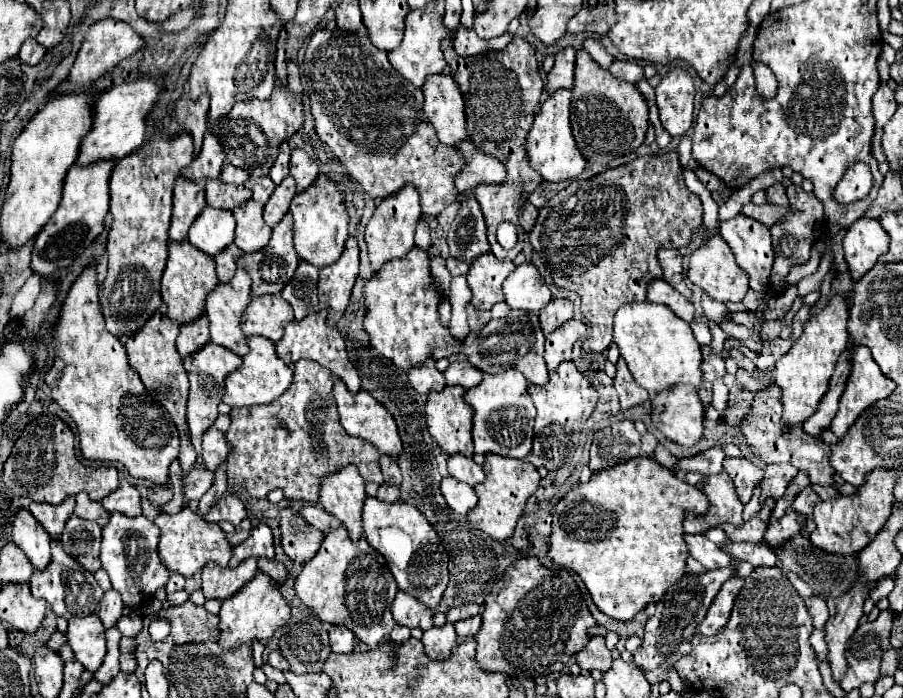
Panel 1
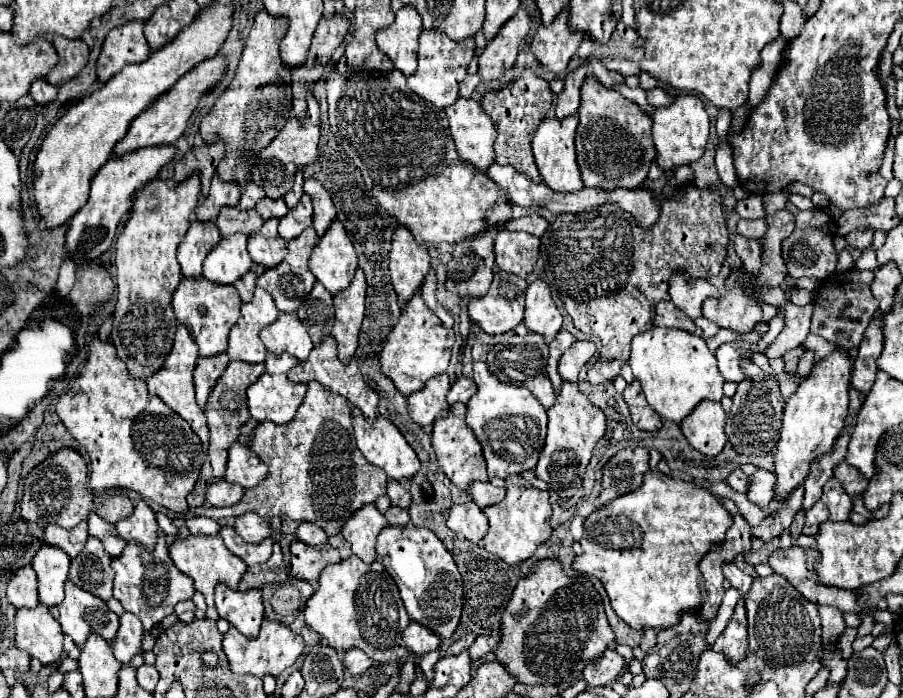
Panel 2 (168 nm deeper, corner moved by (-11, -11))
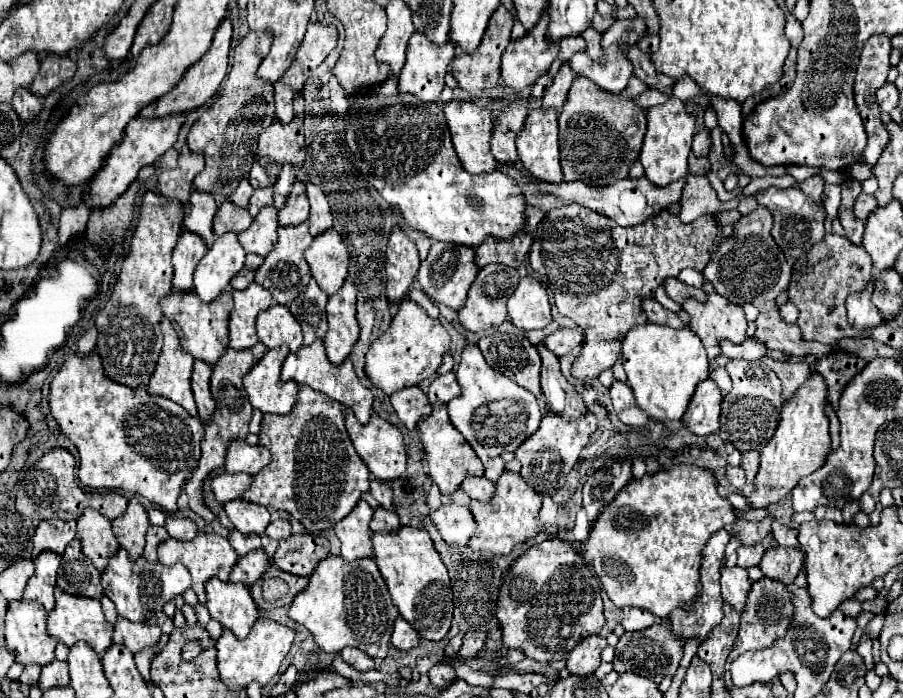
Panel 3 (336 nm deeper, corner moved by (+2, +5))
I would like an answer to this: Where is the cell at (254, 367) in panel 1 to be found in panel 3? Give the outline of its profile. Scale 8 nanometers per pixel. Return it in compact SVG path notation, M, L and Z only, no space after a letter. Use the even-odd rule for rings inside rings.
M285 346L277 350L267 350L257 366L249 370L243 378L253 408L261 410L263 414L289 414L297 402L299 386L295 382L283 382L279 378L287 354L289 348Z

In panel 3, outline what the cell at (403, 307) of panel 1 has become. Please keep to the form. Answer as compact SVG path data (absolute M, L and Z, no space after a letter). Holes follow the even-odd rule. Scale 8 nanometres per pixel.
M403 300L387 332L371 344L365 356L365 374L373 386L381 388L385 394L391 396L393 392L403 390L407 386L419 386L443 364L443 356L449 350L451 338L445 328L437 320L429 318L419 304Z

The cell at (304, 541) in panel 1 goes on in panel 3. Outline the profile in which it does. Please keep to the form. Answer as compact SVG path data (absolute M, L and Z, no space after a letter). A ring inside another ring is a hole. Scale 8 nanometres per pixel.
M293 534L279 542L273 564L295 576L311 576L313 568L329 556L329 540L315 534Z

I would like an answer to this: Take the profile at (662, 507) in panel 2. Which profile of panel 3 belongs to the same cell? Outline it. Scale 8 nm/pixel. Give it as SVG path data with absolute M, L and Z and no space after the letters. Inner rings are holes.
M679 464L657 474L645 474L641 480L631 480L603 510L589 534L589 540L581 546L581 554L593 560L593 568L615 606L637 606L665 618L675 608L693 606L691 602L699 596L701 550L711 534L735 520L737 516L729 500L717 494L717 480L713 472L699 466Z

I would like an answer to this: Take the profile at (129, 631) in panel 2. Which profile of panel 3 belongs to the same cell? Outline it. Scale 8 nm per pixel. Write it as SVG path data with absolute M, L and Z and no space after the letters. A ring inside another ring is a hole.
M119 618L115 624L113 642L123 644L133 654L137 654L149 646L155 646L159 636L161 636L159 626L147 626L147 624L137 624L137 622L129 622L125 618Z

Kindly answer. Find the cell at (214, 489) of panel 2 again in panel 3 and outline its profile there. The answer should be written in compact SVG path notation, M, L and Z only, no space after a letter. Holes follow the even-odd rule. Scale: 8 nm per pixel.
M223 472L219 476L213 478L211 482L211 488L217 496L217 500L221 504L225 502L231 502L231 500L241 500L245 490L249 488L251 484L251 476L245 476L245 474L229 474L229 472Z

